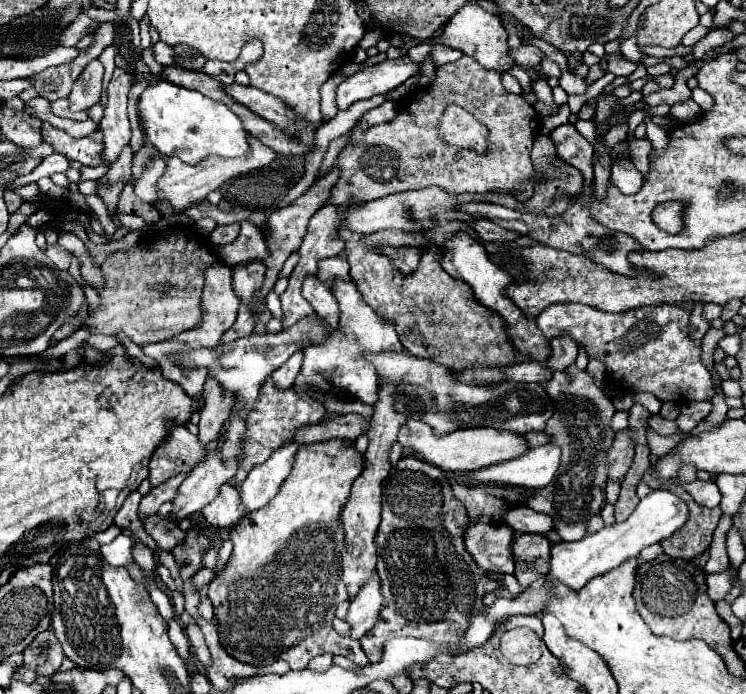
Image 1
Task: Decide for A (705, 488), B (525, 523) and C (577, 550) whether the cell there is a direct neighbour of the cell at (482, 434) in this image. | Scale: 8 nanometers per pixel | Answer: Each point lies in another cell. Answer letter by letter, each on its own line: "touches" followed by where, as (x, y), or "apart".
A: apart
B: apart
C: apart

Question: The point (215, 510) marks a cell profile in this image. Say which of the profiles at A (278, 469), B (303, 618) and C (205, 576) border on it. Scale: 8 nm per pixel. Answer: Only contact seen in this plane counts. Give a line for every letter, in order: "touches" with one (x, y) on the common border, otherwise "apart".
A: touches (241, 499)
B: touches (238, 522)
C: apart

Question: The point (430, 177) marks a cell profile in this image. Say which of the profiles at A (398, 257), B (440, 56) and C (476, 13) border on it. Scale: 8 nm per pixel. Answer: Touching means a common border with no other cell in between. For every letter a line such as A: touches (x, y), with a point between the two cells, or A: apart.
A: apart
B: touches (450, 62)
C: touches (481, 64)

